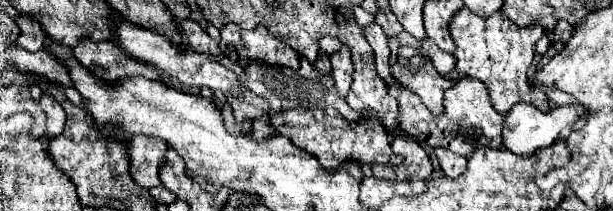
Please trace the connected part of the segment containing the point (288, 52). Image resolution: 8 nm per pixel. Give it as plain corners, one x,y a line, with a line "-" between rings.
226,25
222,31
222,41
232,45
242,61
260,61
266,65
280,65
280,67
300,67
300,55
286,43
274,39
266,27
256,29
242,29
240,25

